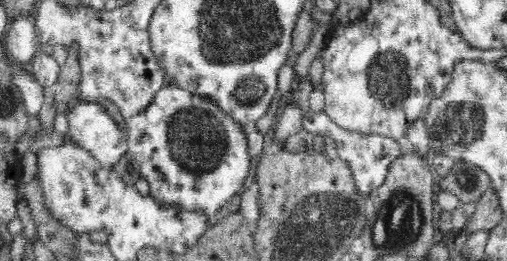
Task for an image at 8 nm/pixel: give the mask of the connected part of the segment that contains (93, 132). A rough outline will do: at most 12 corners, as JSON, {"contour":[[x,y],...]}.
{"contour":[[100,103],[65,112],[66,137],[111,168],[128,152],[125,133]]}

